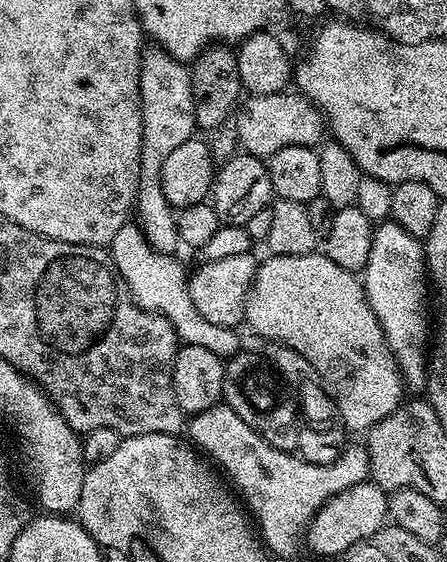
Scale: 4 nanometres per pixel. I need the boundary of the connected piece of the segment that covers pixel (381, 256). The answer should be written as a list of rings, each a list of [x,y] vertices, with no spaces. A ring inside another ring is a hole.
[[[391,221],[377,226],[372,232],[370,257],[362,272],[366,301],[382,325],[390,353],[396,358],[396,368],[405,388],[420,393],[428,386],[430,362],[430,280],[424,262],[424,244],[402,225]]]

